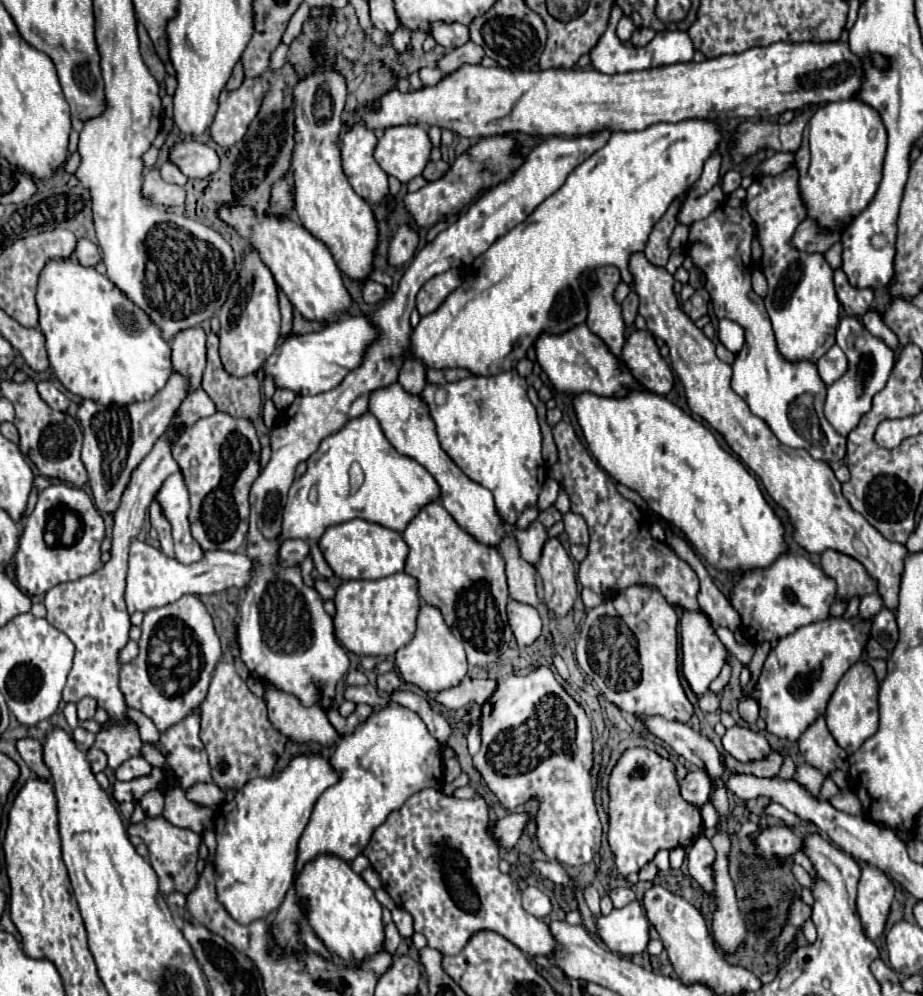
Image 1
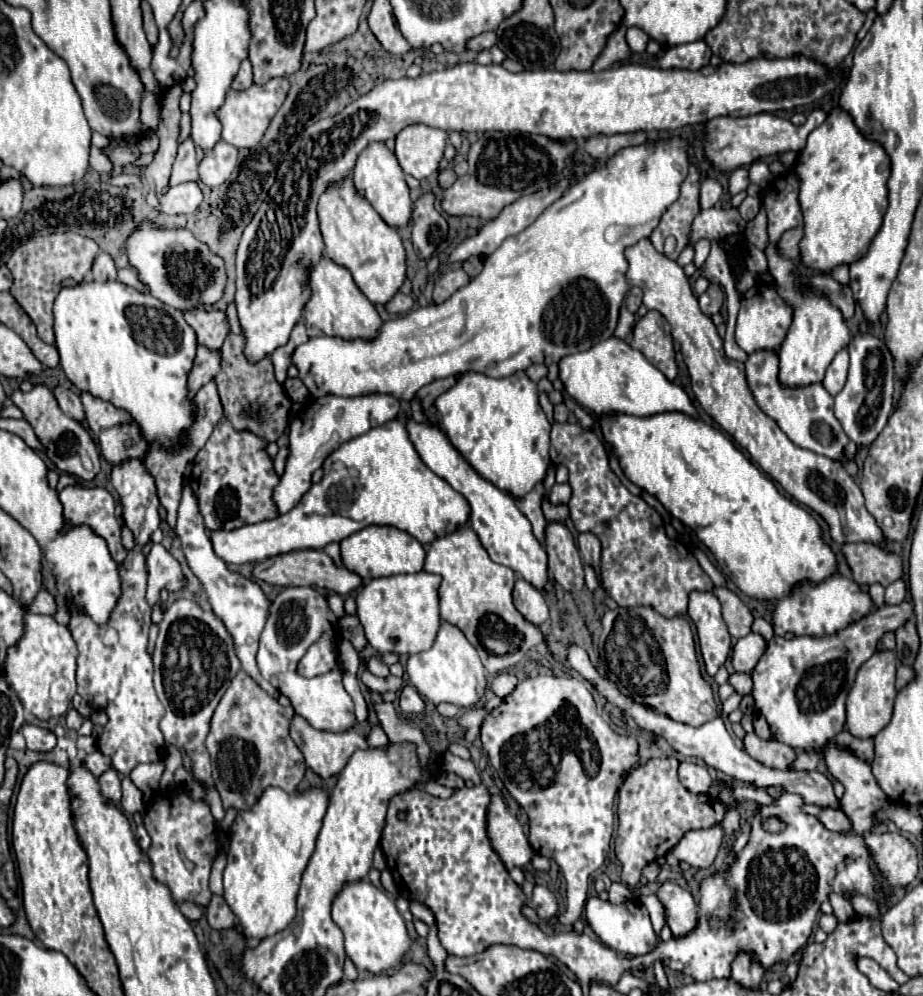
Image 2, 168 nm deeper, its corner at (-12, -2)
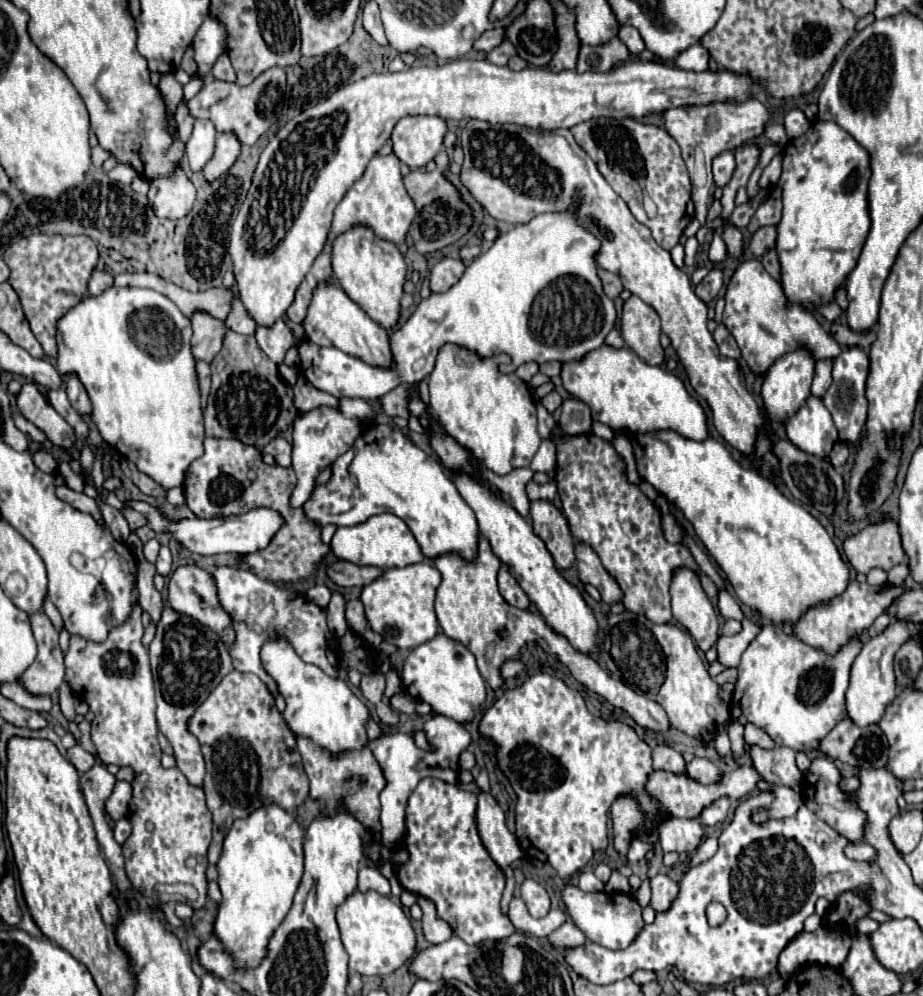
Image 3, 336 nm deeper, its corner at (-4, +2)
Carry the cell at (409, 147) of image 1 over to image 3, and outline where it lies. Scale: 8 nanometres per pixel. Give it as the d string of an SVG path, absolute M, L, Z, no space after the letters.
M435 115L403 117L391 135L393 153L411 169L425 167L441 149L447 123Z

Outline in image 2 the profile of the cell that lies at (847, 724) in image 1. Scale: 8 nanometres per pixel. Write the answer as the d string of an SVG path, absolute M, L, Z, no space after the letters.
M877 651L857 673L855 685L847 697L847 731L857 739L871 739L887 727L893 715L895 699L895 655L891 651Z

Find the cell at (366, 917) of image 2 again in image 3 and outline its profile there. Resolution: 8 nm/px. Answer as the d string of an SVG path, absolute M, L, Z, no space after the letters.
M355 891L337 911L337 923L341 929L341 941L349 955L349 969L365 977L383 977L405 965L415 955L415 929L403 909L389 897L375 891Z

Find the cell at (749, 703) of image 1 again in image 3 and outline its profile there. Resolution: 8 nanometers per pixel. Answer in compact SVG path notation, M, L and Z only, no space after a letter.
M753 723L745 725L745 741L747 741L747 745L757 745L757 747L763 747L763 749L773 749L775 747L773 739L763 729L755 727Z

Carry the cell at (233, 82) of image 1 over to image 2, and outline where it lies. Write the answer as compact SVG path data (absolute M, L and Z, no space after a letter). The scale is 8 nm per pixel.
M245 59L243 63L241 63L241 67L239 67L239 73L237 73L237 77L235 77L235 81L233 81L233 89L235 91L245 91L245 89L249 89L253 85L253 71L251 71L251 61L249 59Z

